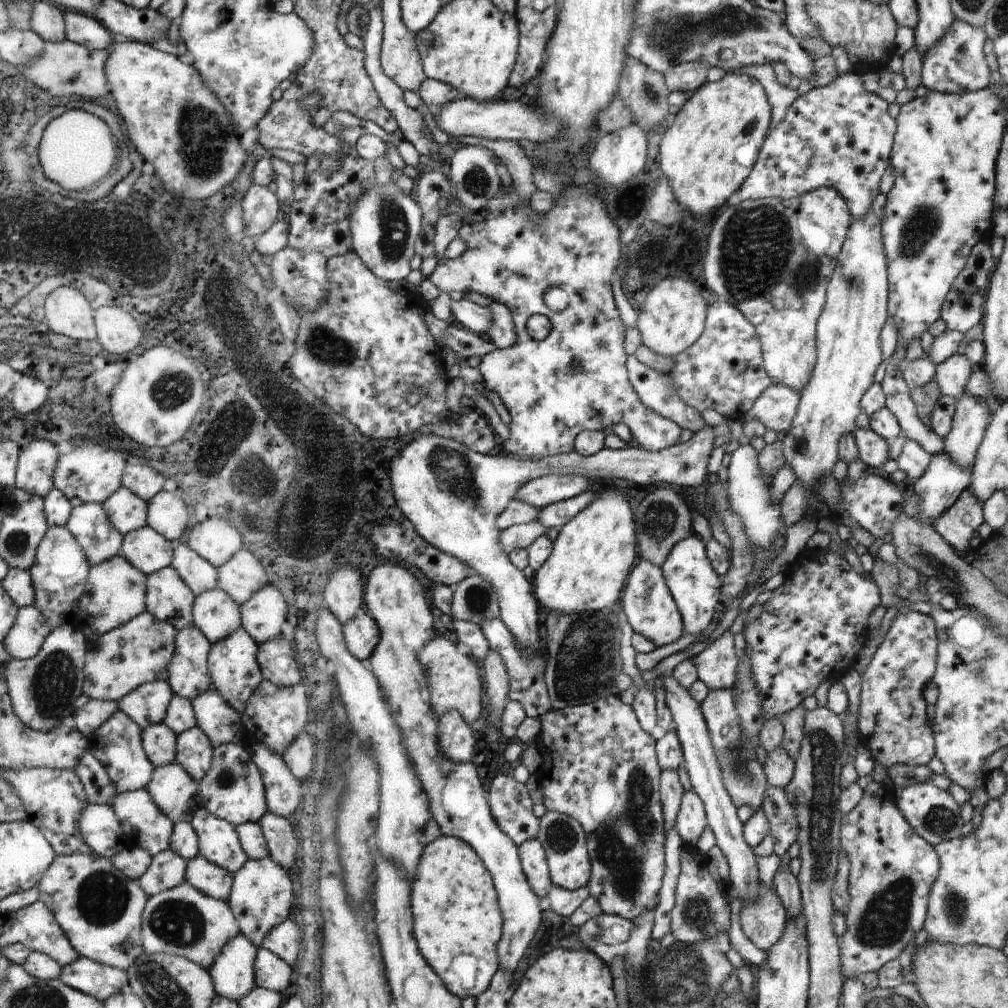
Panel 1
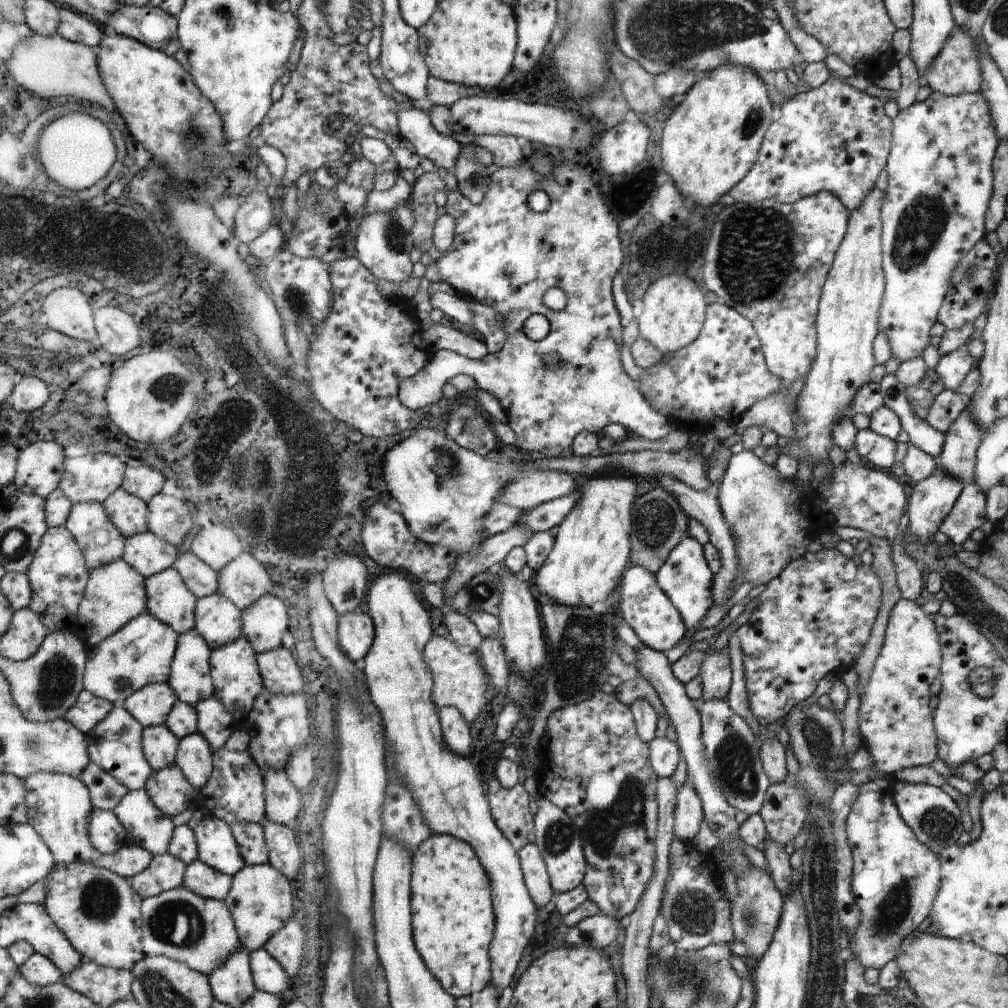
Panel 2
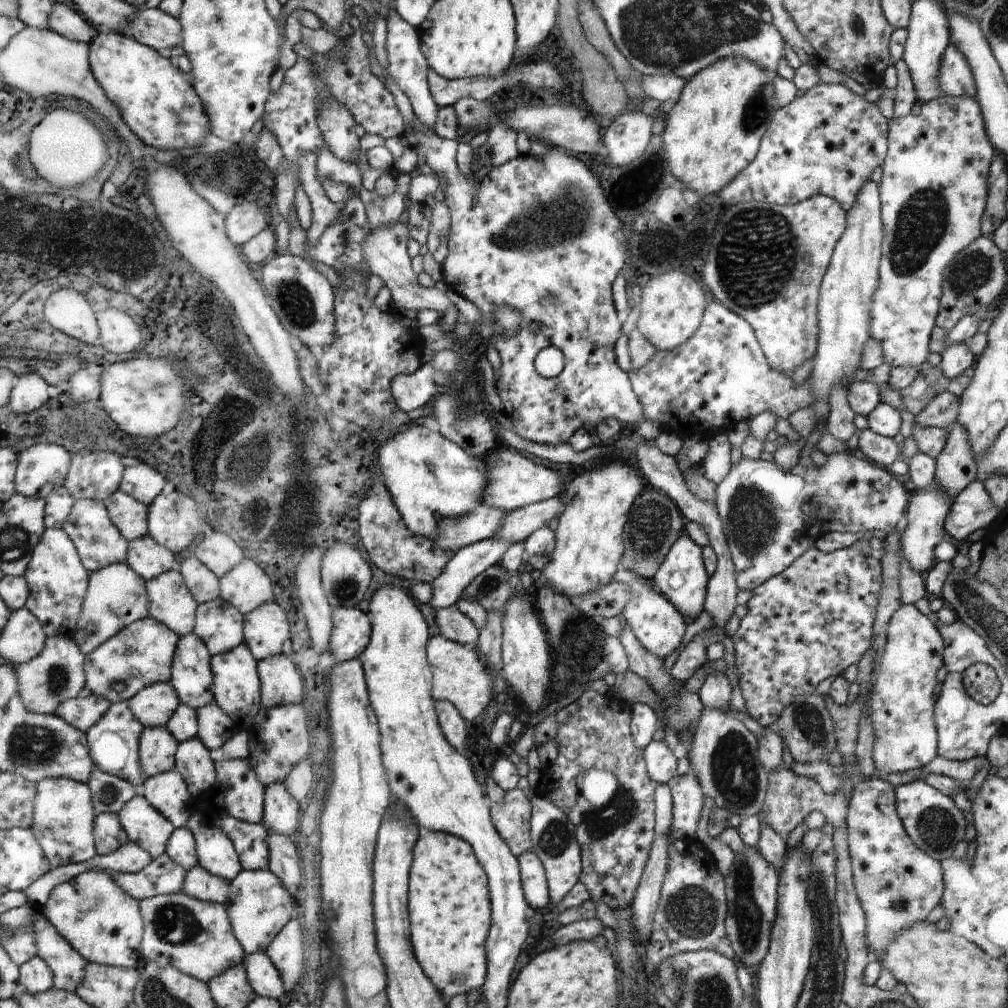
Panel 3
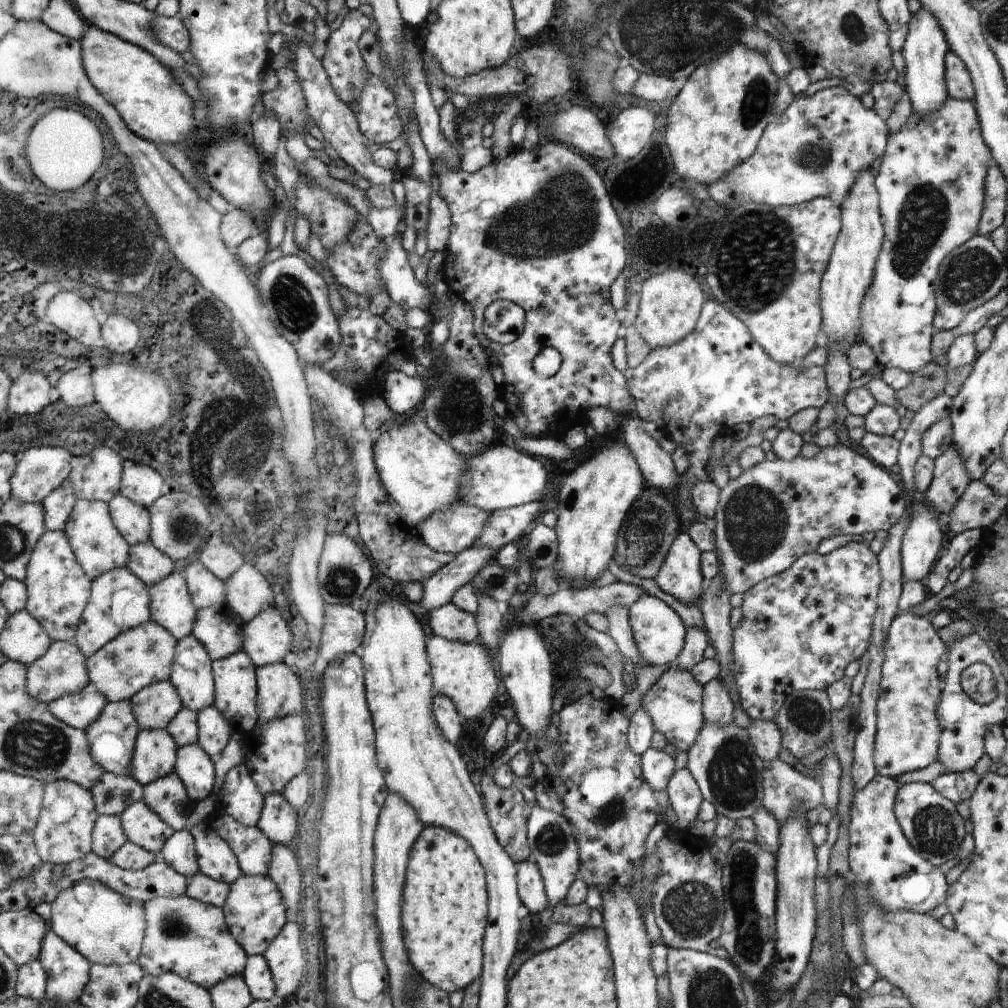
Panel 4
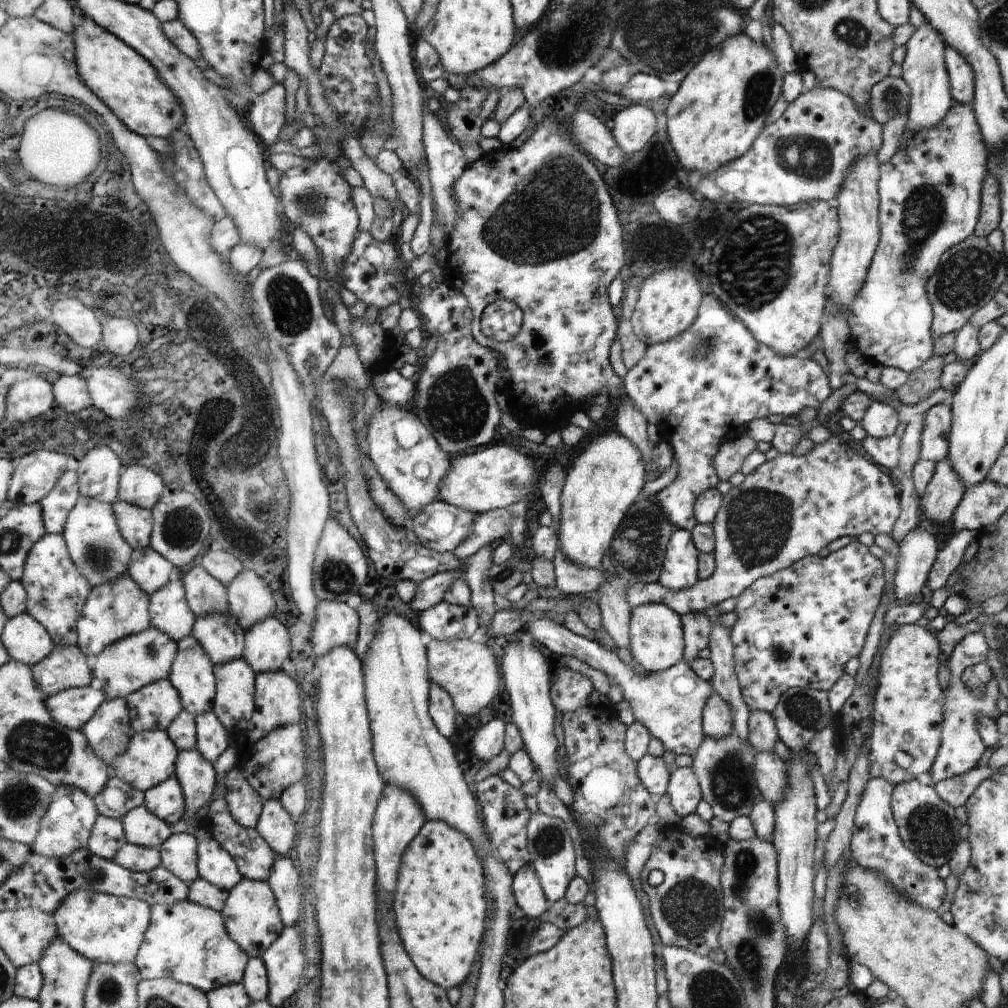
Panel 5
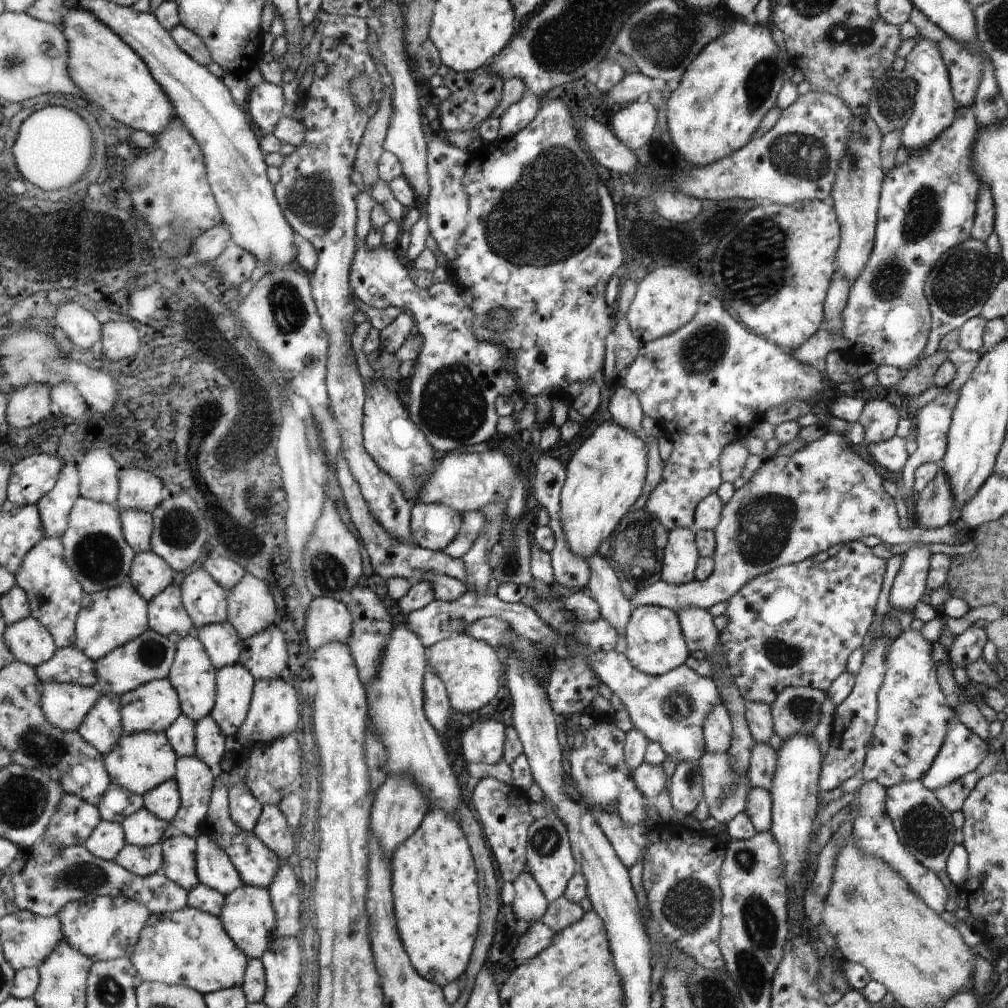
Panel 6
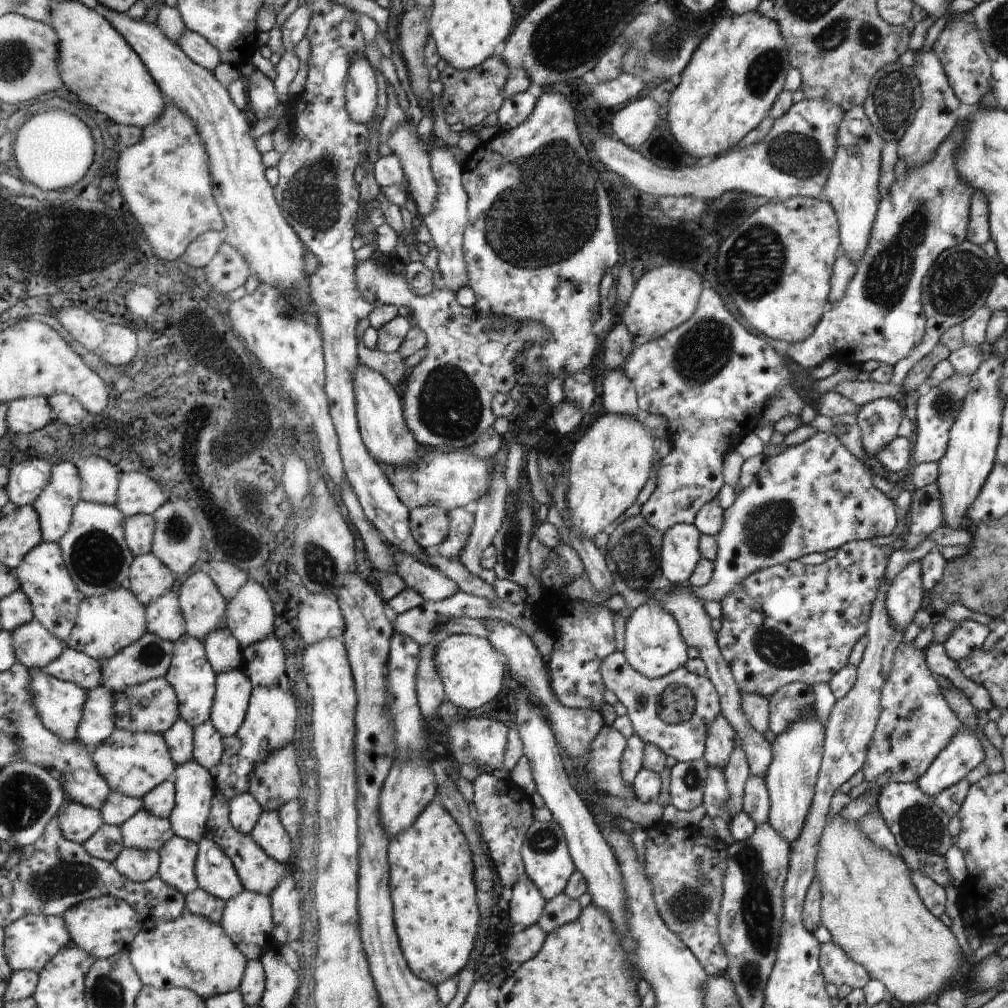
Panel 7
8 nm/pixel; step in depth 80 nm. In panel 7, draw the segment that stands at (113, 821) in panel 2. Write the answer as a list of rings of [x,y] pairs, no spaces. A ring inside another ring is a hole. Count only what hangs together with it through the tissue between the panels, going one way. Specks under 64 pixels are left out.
[[[103,823],[102,828],[83,846],[94,858],[114,863],[124,847],[121,827]]]

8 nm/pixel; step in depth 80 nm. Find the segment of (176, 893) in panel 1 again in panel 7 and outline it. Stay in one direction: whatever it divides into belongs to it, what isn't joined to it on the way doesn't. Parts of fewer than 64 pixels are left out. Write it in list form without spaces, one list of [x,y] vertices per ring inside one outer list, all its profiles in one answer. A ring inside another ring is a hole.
[[[184,911],[176,920],[145,919],[129,948],[132,966],[144,985],[157,989],[184,987],[208,1000],[216,995],[239,990],[245,976],[246,957],[220,923]]]

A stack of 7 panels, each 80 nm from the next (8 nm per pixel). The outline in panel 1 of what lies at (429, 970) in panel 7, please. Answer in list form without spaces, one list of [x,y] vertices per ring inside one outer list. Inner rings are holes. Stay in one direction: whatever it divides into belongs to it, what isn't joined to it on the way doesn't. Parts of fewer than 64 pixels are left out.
[[[441,834],[424,847],[411,890],[411,907],[416,910],[416,938],[423,957],[453,995],[462,1000],[480,997],[499,972],[498,942],[503,934],[504,918],[491,871],[469,843]]]

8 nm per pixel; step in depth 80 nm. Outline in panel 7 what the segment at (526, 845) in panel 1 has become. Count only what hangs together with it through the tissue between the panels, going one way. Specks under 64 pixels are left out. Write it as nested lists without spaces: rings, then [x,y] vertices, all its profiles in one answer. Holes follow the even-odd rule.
[[[527,876],[520,877],[518,884],[514,885],[512,889],[513,895],[509,901],[509,919],[512,926],[514,926],[515,929],[525,929],[529,926],[536,925],[543,914],[548,900],[543,897],[533,880]]]

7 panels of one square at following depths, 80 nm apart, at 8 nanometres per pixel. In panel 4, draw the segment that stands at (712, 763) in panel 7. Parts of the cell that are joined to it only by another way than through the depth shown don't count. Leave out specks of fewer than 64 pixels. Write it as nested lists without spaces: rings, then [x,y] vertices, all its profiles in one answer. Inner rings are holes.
[[[716,678],[704,686],[703,717],[707,724],[728,726],[734,722],[734,703],[730,693]]]

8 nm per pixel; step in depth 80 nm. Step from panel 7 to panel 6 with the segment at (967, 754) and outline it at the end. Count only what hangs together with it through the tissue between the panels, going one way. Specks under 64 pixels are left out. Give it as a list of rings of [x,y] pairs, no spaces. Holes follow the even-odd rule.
[[[953,710],[942,748],[921,778],[922,784],[934,792],[962,778],[983,762],[988,753],[987,747],[986,742],[963,725]]]

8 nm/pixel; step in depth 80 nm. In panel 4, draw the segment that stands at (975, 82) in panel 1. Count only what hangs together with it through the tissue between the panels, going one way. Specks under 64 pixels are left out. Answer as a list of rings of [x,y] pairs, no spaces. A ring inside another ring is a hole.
[[[950,50],[945,56],[945,67],[948,96],[961,101],[973,101],[975,88],[969,70],[960,58]]]

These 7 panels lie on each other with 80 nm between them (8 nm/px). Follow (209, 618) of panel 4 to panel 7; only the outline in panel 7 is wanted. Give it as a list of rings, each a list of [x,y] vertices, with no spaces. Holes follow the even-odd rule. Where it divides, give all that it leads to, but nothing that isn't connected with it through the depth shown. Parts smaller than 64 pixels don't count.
[[[228,628],[211,632],[203,641],[207,657],[216,674],[238,669],[243,662],[243,653],[238,640]]]

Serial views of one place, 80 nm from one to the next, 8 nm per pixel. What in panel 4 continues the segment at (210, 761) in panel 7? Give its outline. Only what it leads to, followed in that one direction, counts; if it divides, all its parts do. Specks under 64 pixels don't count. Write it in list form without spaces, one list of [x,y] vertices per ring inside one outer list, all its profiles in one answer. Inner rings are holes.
[[[214,705],[199,710],[197,714],[199,725],[197,743],[212,758],[218,758],[231,737],[231,725]]]

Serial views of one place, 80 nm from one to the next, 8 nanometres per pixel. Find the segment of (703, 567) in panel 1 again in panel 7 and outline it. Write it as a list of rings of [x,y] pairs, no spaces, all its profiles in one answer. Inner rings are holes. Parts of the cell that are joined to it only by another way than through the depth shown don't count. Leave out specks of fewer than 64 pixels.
[[[680,523],[663,534],[661,569],[664,580],[672,585],[688,584],[702,560],[699,538],[702,532],[694,524]]]

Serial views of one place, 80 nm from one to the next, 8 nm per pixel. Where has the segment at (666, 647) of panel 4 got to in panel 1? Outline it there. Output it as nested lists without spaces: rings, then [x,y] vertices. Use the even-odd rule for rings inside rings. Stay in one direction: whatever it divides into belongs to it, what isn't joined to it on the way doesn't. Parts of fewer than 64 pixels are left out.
[[[642,560],[636,563],[636,568],[631,570],[619,602],[621,608],[618,611],[622,623],[629,624],[634,633],[643,634],[644,638],[652,641],[656,647],[676,642],[686,633],[682,614],[665,582],[663,570],[654,563]]]

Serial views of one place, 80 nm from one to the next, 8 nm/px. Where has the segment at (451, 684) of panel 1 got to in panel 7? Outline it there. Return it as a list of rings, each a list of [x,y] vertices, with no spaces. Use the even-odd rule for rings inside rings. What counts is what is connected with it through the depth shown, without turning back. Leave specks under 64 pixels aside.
[[[460,632],[446,637],[436,649],[435,662],[443,676],[447,697],[453,708],[466,708],[474,712],[474,708],[494,700],[502,690],[504,666],[500,664],[496,650],[487,638],[468,635]]]

